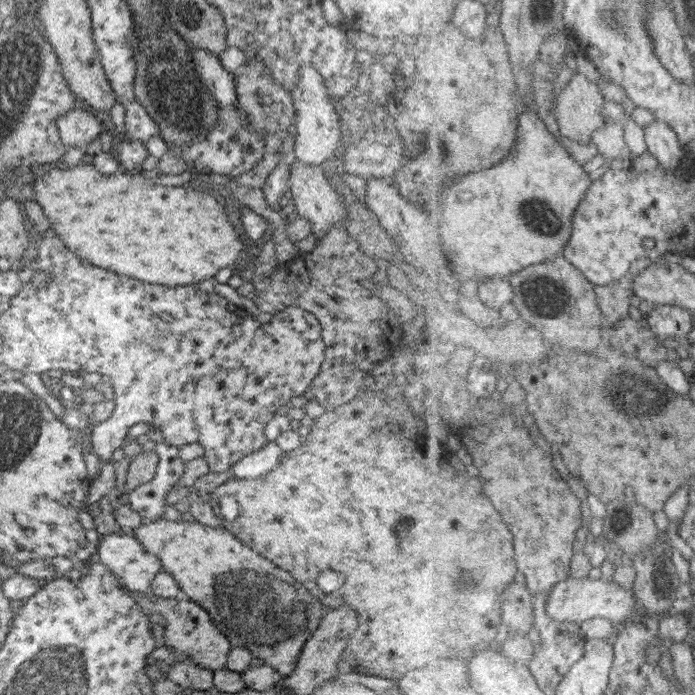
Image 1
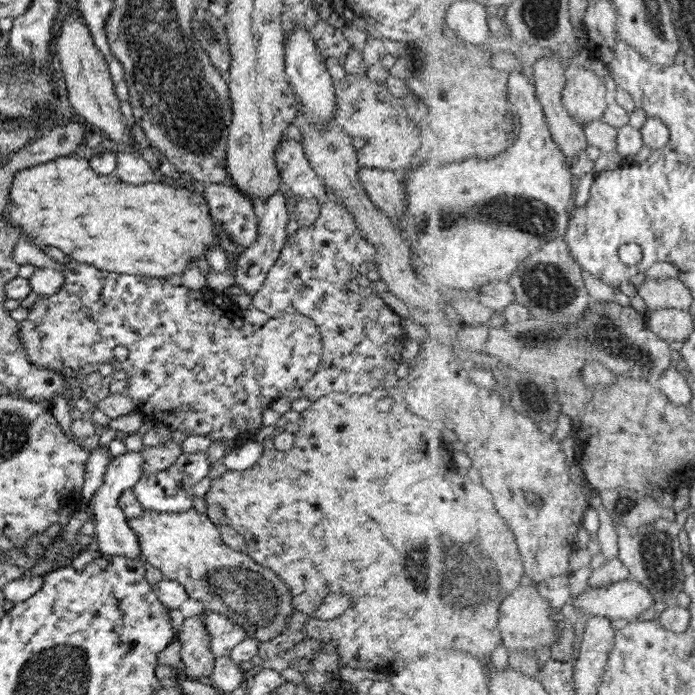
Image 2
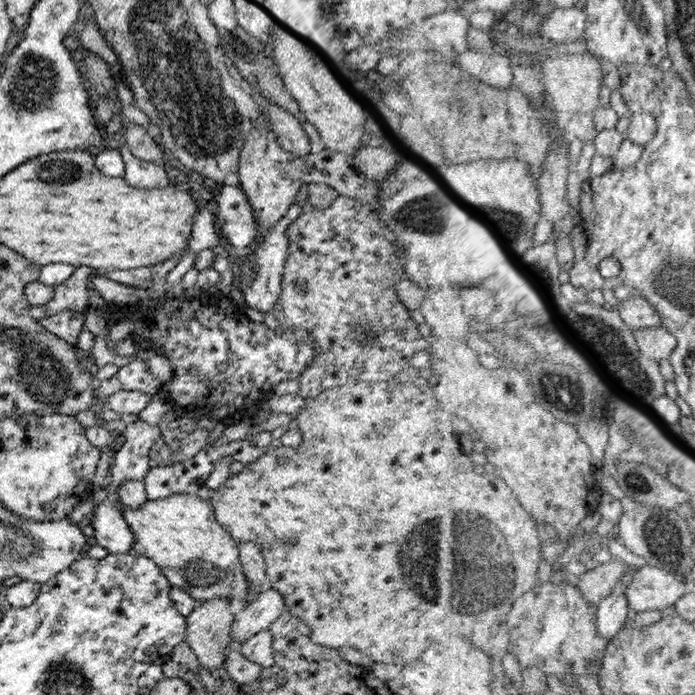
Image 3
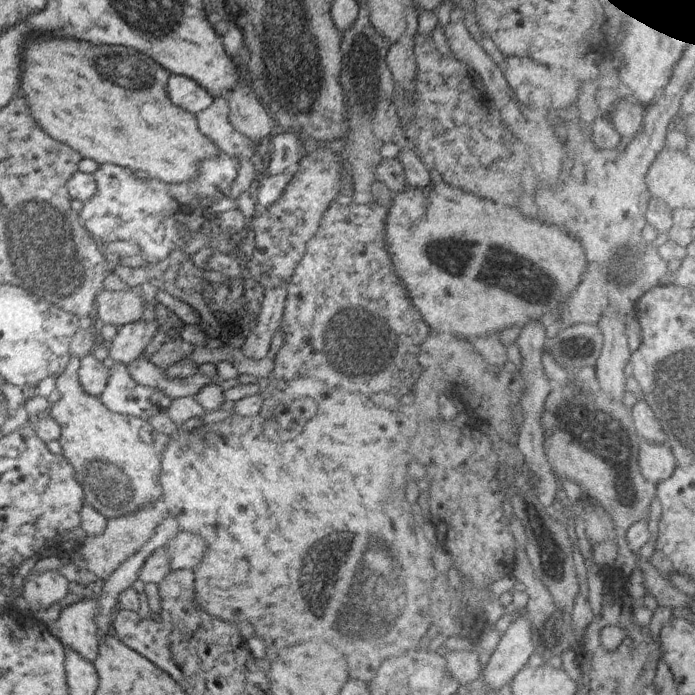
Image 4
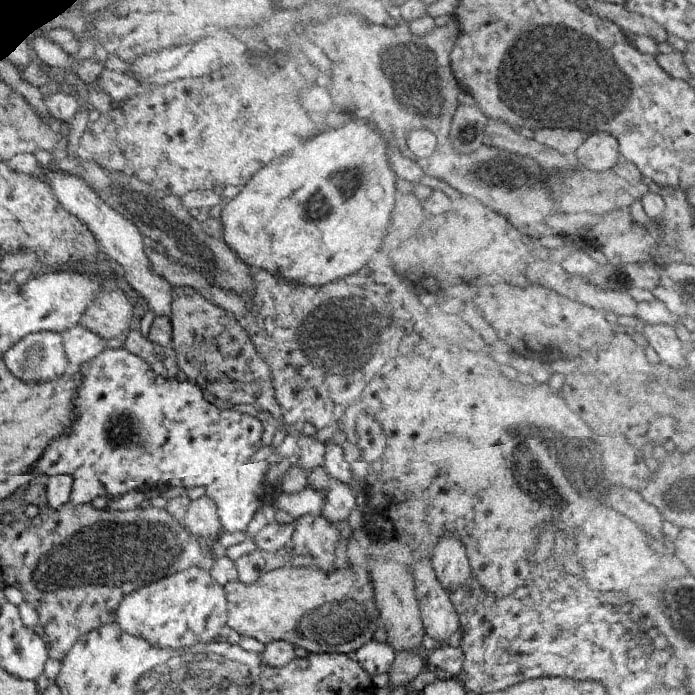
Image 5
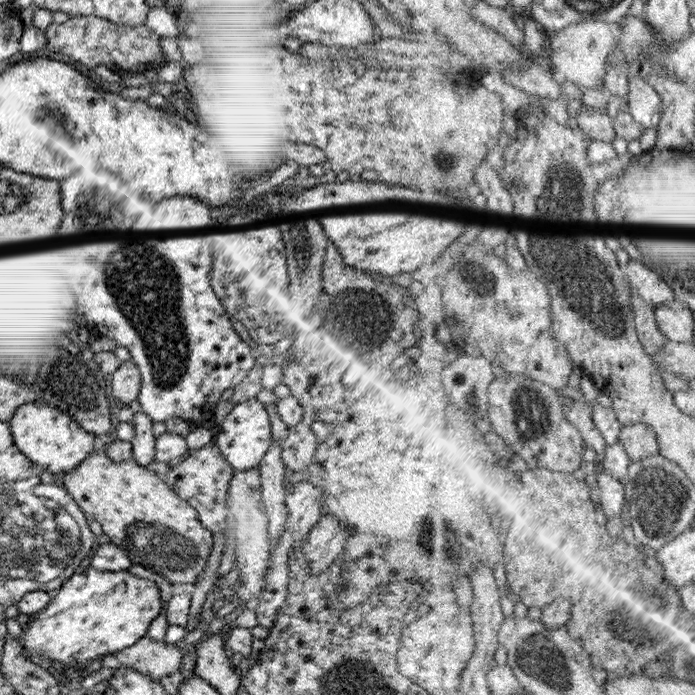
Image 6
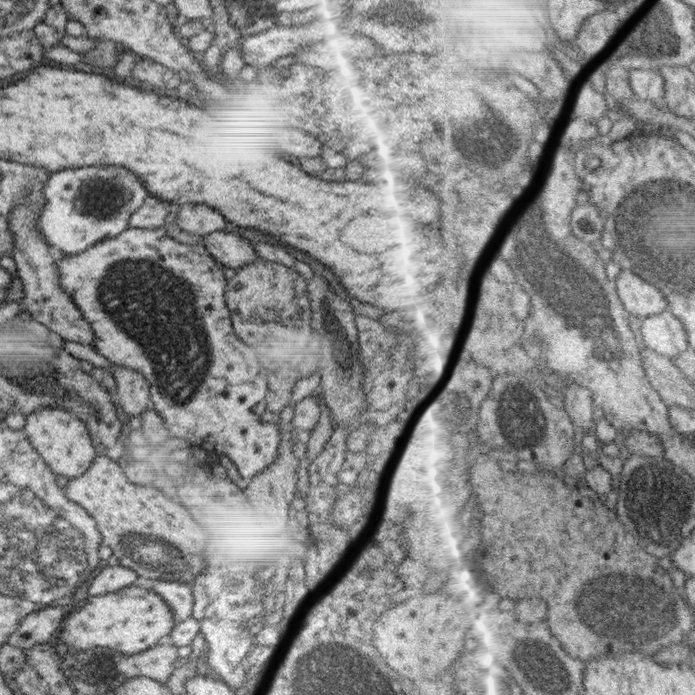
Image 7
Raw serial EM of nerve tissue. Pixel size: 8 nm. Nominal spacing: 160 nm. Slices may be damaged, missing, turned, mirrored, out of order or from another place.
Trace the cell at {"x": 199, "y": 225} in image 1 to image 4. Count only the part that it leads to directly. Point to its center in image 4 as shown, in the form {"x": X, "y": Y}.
{"x": 109, "y": 104}

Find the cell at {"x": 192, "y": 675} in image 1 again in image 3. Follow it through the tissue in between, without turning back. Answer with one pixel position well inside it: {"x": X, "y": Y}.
{"x": 207, "y": 629}

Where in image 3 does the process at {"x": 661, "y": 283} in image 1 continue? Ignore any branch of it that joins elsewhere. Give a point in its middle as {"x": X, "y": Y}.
{"x": 638, "y": 311}

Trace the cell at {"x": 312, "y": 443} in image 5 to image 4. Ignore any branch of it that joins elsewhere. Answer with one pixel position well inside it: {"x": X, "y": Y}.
{"x": 257, "y": 345}

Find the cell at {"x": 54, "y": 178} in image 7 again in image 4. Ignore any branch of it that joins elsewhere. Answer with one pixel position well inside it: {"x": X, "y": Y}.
{"x": 187, "y": 95}

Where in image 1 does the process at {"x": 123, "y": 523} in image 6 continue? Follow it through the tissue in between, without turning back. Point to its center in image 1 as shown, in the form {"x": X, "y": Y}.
{"x": 257, "y": 606}

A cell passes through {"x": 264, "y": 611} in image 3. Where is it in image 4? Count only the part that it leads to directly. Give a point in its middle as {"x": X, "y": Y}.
{"x": 187, "y": 551}

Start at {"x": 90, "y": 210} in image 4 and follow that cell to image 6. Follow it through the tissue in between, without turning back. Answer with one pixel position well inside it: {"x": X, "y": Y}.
{"x": 138, "y": 273}

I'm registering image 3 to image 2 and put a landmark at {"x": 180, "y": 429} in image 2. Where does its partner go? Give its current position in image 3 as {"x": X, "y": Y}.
{"x": 187, "y": 429}

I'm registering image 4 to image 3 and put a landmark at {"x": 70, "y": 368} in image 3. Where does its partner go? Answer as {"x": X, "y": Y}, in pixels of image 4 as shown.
{"x": 77, "y": 257}

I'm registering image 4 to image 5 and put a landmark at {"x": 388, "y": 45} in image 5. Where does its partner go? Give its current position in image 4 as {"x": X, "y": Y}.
{"x": 633, "y": 231}

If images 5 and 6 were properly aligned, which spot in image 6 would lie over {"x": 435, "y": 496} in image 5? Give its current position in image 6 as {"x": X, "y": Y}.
{"x": 327, "y": 508}

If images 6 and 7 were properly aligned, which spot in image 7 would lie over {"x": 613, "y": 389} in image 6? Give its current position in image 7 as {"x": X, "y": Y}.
{"x": 605, "y": 395}

